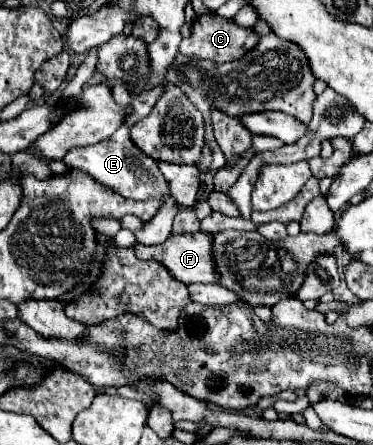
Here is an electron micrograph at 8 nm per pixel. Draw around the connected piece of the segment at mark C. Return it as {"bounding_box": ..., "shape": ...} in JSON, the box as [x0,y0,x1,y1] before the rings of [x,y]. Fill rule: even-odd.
{"bounding_box":[180,17,260,63],"shape":[[[198,17],[192,25],[192,35],[182,41],[180,53],[214,63],[228,63],[250,51],[258,39],[260,37],[252,29],[238,27],[232,19]]]}

